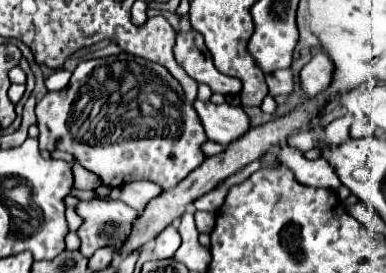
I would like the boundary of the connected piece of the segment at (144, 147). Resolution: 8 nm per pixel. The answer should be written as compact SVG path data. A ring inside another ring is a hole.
M128 53L82 61L72 73L70 85L58 93L46 93L46 97L50 97L50 127L40 129L40 147L48 151L60 149L72 153L108 187L122 187L126 183L146 179L160 185L162 189L172 189L174 185L178 185L178 181L182 181L182 177L186 177L206 159L202 145L208 141L208 137L202 127L202 121L198 119L198 113L192 103L184 97L182 85L158 63L150 63L142 57ZM60 97L74 97L74 101L68 103L66 99L66 103L62 103ZM64 117L66 137L62 131L60 141L60 121Z

